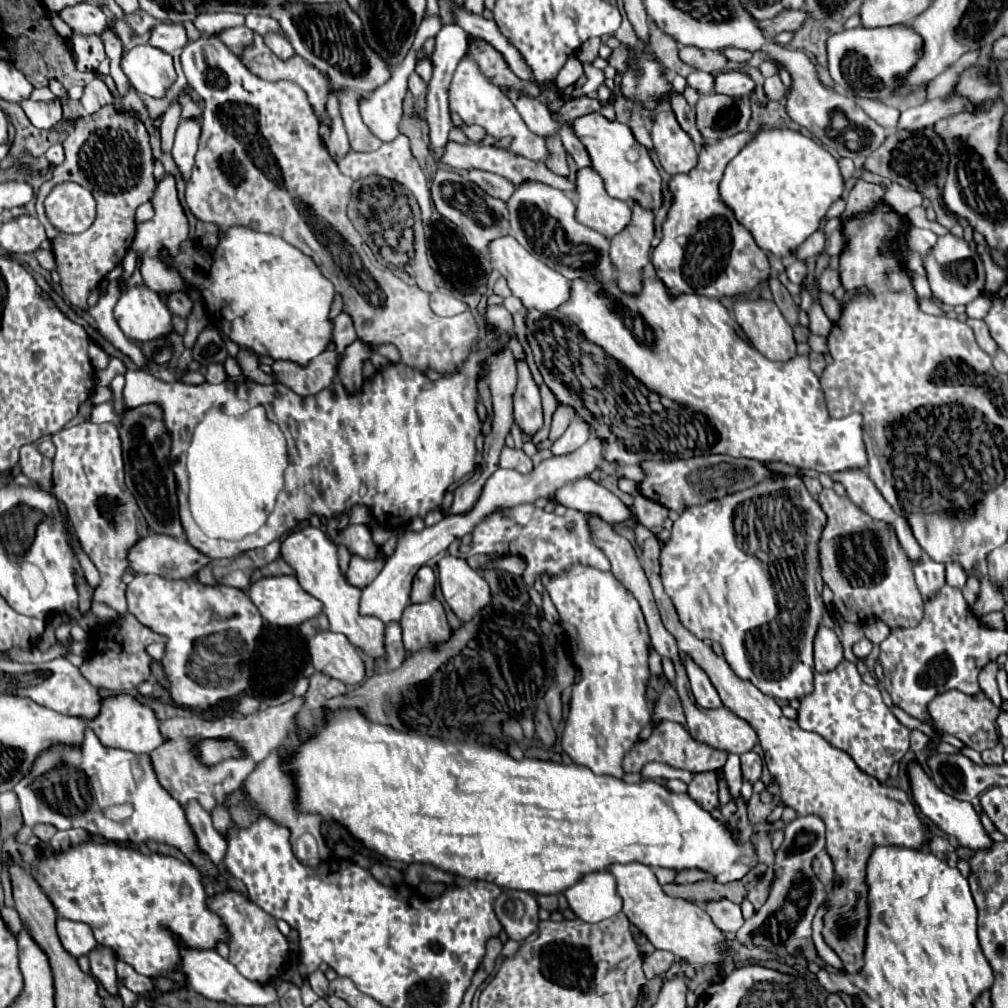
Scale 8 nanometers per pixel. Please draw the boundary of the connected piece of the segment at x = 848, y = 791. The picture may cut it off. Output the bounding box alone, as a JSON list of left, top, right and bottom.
[642,538,926,972]

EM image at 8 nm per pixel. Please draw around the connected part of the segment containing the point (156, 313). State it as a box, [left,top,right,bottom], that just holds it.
[114,286,172,340]

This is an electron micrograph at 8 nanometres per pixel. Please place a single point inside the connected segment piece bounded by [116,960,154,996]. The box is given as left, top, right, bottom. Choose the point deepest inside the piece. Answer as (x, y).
(139, 984)

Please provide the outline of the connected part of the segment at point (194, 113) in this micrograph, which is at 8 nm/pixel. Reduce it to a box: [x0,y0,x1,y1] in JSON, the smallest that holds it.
[178,86,204,120]

